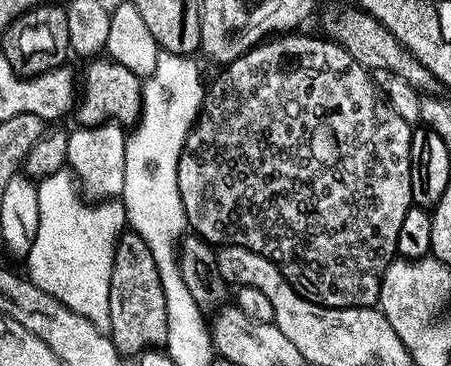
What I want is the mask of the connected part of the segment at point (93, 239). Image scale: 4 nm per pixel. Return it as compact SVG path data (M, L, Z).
M67 170L56 172L40 181L37 197L39 229L36 231L31 250L25 257L28 279L37 288L55 297L65 308L87 319L99 331L108 331L114 250L118 237L129 222L124 204L119 200L96 204L85 201L76 179Z

